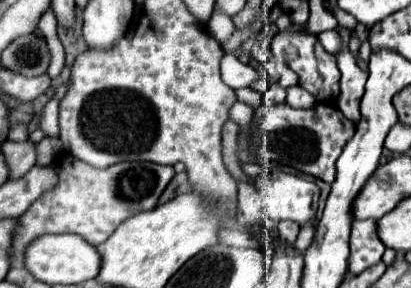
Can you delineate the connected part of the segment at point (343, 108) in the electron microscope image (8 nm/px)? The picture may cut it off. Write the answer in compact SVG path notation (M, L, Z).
M338 26L336 32L340 34L340 42L342 42L340 52L336 54L336 62L338 62L338 68L342 72L342 78L340 78L340 96L336 100L336 106L340 108L340 112L346 118L358 122L358 116L360 116L360 98L364 94L364 82L368 80L368 72L362 70L356 64L356 58L350 52L350 30L344 28L344 26Z

